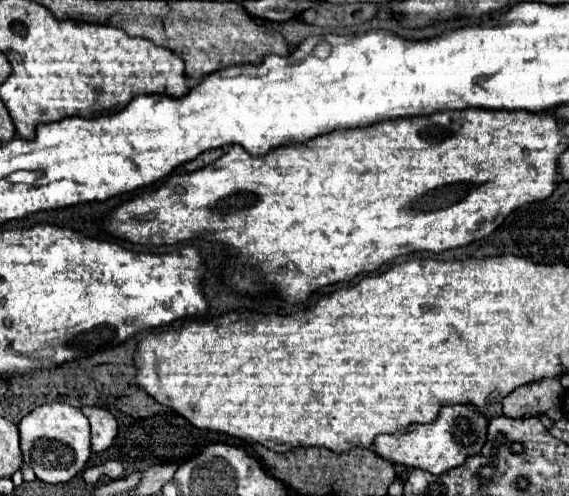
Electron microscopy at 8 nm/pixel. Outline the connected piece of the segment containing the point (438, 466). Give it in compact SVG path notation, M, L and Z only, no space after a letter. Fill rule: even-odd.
M470 405L442 407L438 419L432 423L426 423L426 425L414 423L410 427L400 429L398 433L376 437L374 451L392 463L400 463L406 467L416 467L416 469L424 469L428 473L440 475L448 469L462 465L474 453L480 453L482 445L486 443L488 423L490 421Z

